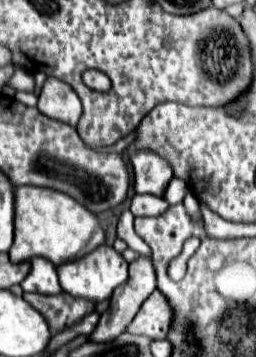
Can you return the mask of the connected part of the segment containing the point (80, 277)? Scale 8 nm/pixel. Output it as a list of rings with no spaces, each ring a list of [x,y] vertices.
[[[101,244],[101,248],[95,248],[93,252],[89,252],[89,256],[83,256],[81,260],[71,260],[69,264],[61,264],[57,272],[59,272],[59,284],[65,292],[101,302],[109,298],[113,290],[127,280],[127,262],[119,252],[115,252],[113,246]]]

